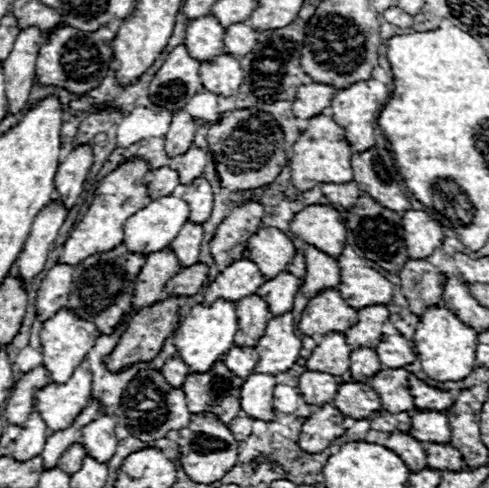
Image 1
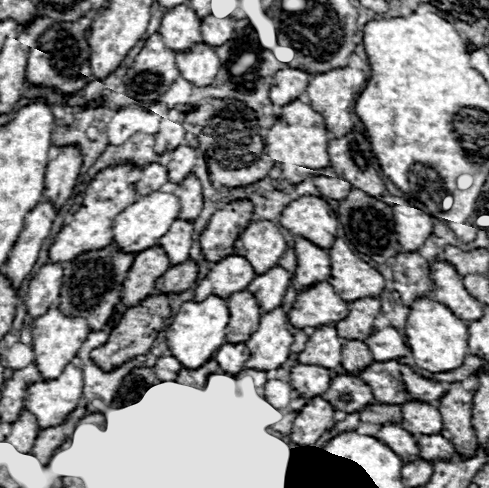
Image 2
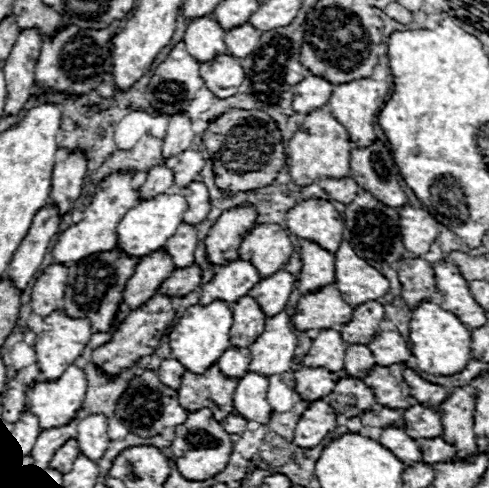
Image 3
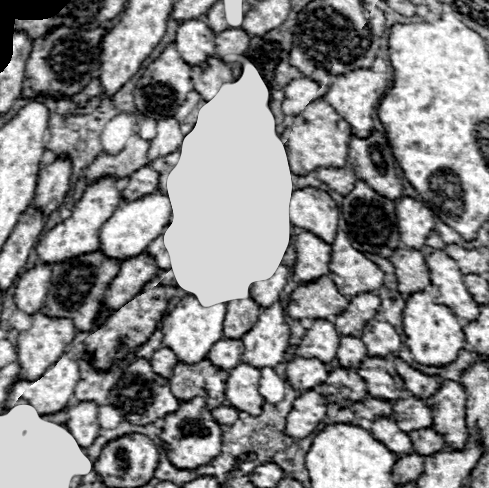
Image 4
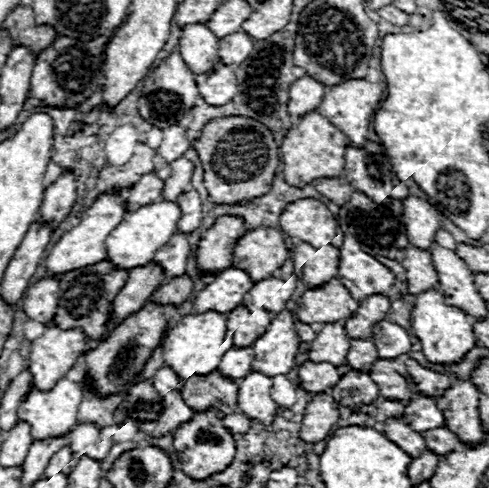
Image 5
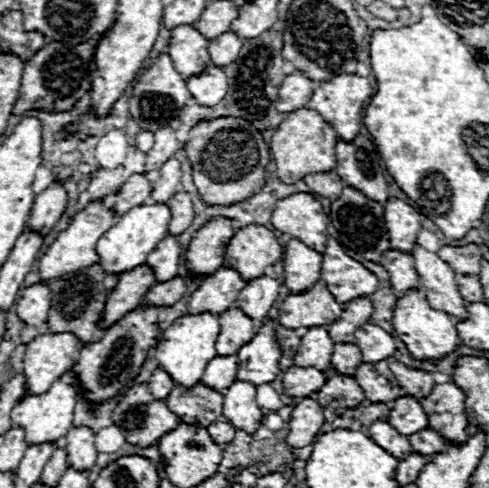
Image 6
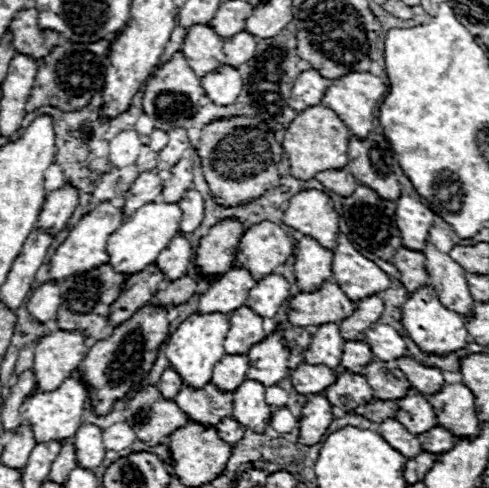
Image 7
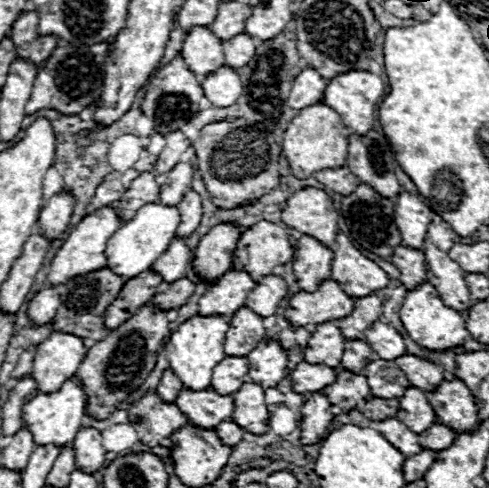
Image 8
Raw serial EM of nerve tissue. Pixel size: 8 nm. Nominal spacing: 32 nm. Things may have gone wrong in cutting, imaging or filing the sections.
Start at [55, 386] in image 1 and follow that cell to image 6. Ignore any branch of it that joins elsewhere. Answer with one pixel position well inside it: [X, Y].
[45, 418]

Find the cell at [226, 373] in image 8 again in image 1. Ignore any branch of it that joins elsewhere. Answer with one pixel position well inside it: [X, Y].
[241, 361]

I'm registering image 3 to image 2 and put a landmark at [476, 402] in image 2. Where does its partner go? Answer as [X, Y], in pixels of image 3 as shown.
[479, 410]

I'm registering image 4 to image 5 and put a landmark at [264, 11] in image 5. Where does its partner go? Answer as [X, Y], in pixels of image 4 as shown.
[261, 9]

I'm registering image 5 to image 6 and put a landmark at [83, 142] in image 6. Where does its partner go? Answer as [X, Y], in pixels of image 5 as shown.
[92, 141]

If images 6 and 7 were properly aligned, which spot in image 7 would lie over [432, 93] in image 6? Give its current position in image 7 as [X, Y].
[446, 94]

